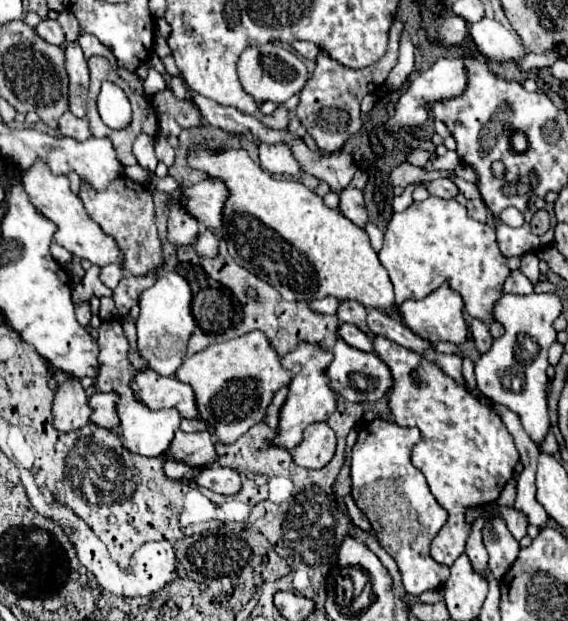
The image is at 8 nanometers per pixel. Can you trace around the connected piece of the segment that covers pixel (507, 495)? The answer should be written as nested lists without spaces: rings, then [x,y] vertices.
[[[514,474],[512,480],[508,480],[506,488],[500,492],[500,496],[498,496],[498,500],[496,500],[500,506],[514,508],[514,496],[516,496],[516,488],[514,488],[514,484],[516,484],[516,482],[518,482],[518,474]]]

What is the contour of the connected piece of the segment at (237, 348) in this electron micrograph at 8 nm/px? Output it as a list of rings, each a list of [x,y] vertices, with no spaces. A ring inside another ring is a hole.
[[[254,330],[234,340],[210,344],[206,350],[186,358],[176,378],[194,388],[200,418],[214,426],[214,436],[222,444],[230,444],[264,420],[274,394],[290,384],[294,372],[282,368],[280,356],[266,340],[266,334]]]

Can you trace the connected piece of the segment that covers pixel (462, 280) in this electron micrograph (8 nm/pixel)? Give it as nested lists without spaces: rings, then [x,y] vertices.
[[[426,198],[422,202],[414,202],[408,210],[396,212],[388,224],[388,230],[384,234],[384,248],[378,254],[382,266],[388,270],[390,280],[394,284],[396,294],[396,306],[400,306],[404,300],[418,300],[440,288],[444,282],[450,284],[456,292],[462,294],[466,312],[472,318],[482,320],[490,326],[494,322],[492,308],[494,300],[504,294],[502,284],[510,276],[508,260],[502,256],[498,244],[496,244],[496,232],[484,222],[476,222],[466,214],[466,206],[458,204],[456,200],[442,200],[442,198]]]

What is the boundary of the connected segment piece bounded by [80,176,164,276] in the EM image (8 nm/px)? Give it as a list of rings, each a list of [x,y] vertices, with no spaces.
[[[122,176],[122,178],[116,178],[114,182],[110,182],[110,186],[106,190],[98,192],[90,184],[82,182],[80,198],[84,202],[88,216],[108,236],[112,236],[116,240],[120,252],[124,254],[122,266],[130,274],[146,276],[150,272],[164,268],[164,254],[162,254],[162,242],[158,236],[158,228],[156,228],[154,202],[152,202],[152,194],[144,186],[136,184],[136,190],[134,190],[134,182],[126,176]]]

